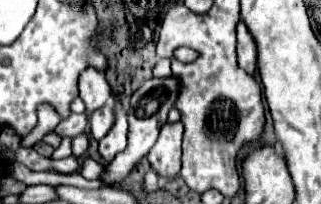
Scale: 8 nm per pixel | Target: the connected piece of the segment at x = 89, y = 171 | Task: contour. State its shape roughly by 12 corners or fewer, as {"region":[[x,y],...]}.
{"region":[[89,158],[81,166],[81,176],[97,180],[103,166]]}

